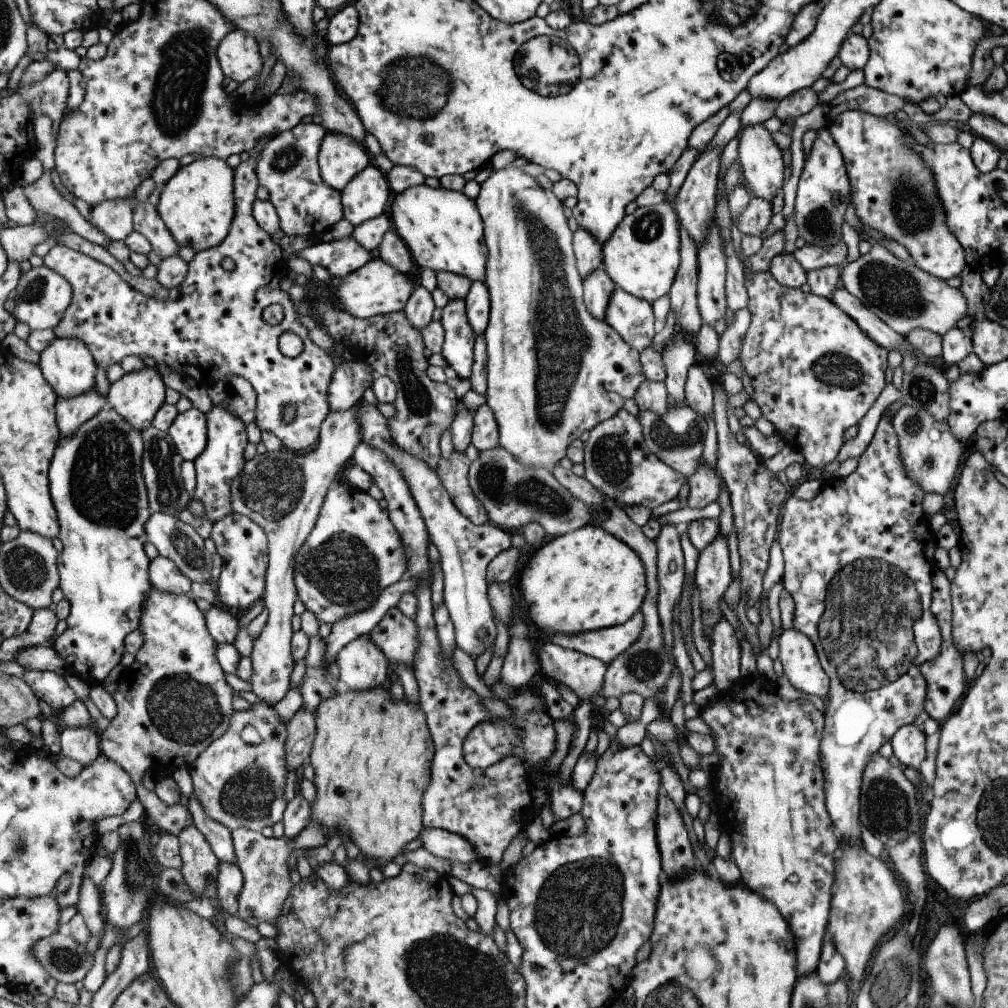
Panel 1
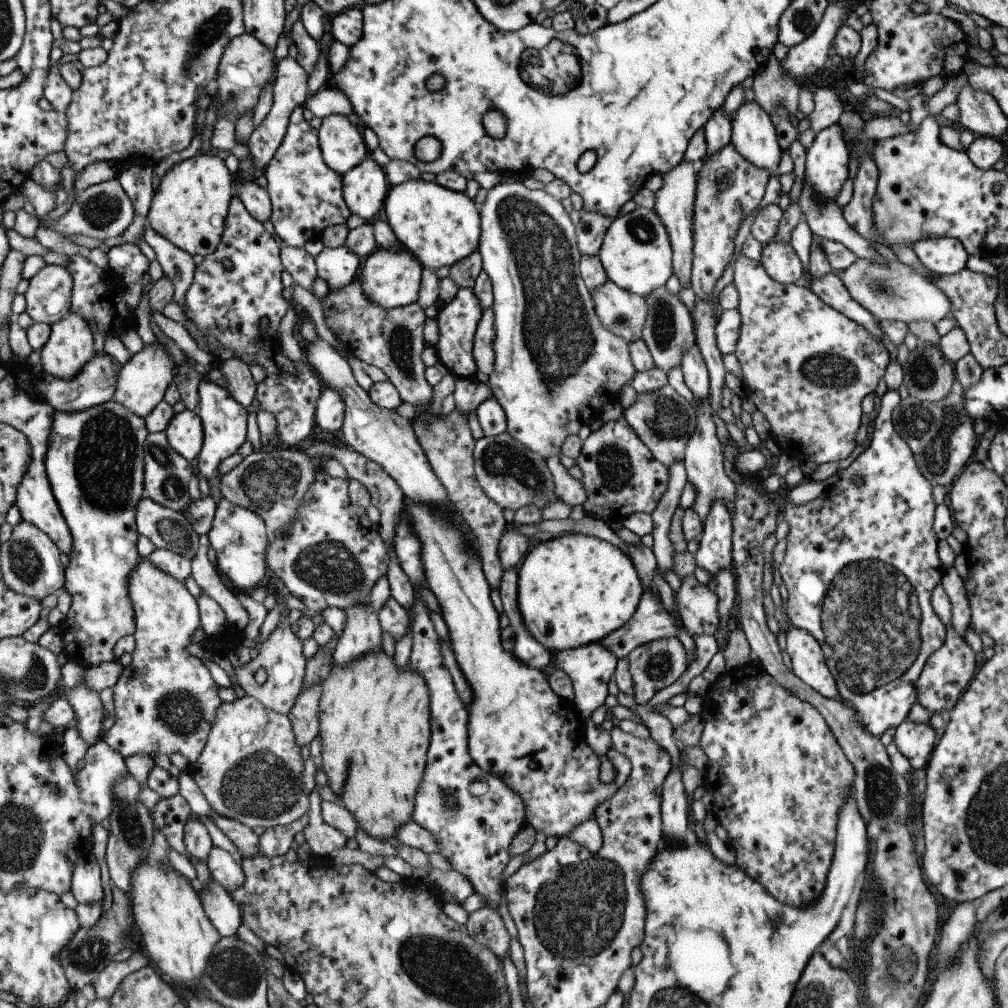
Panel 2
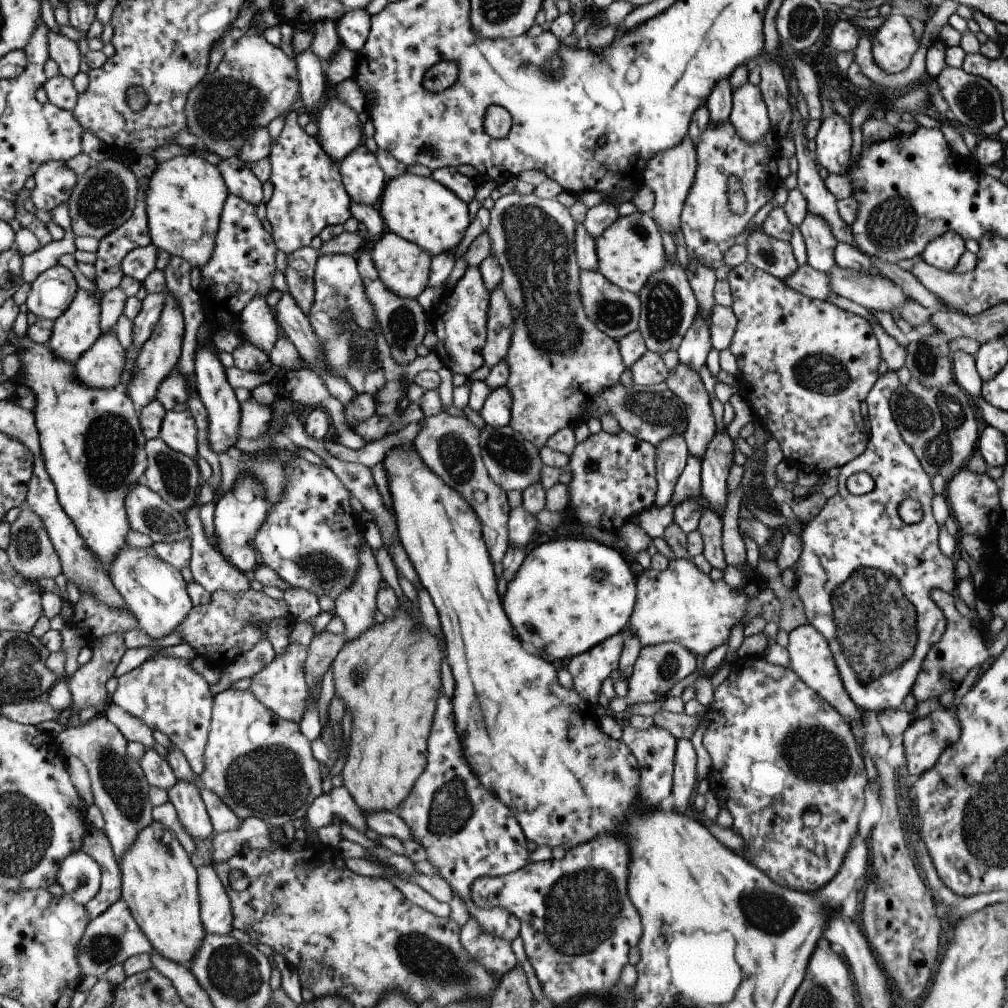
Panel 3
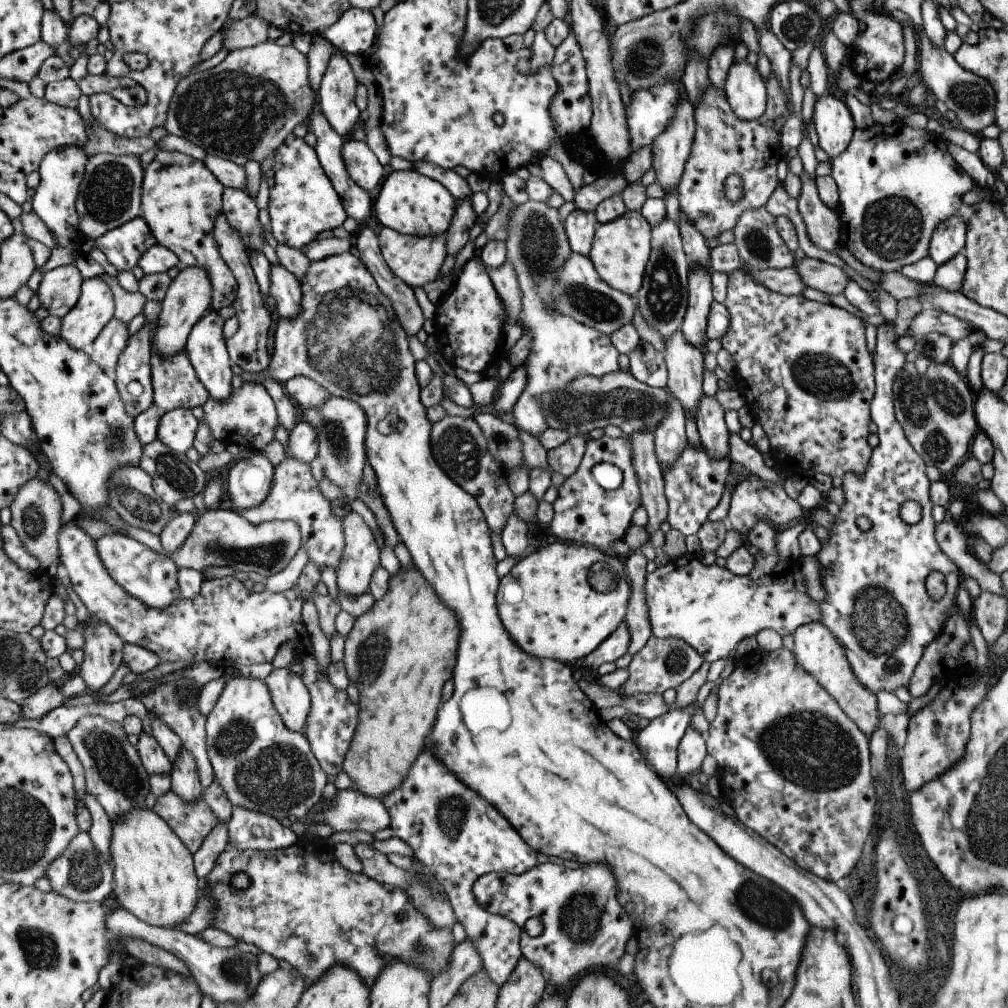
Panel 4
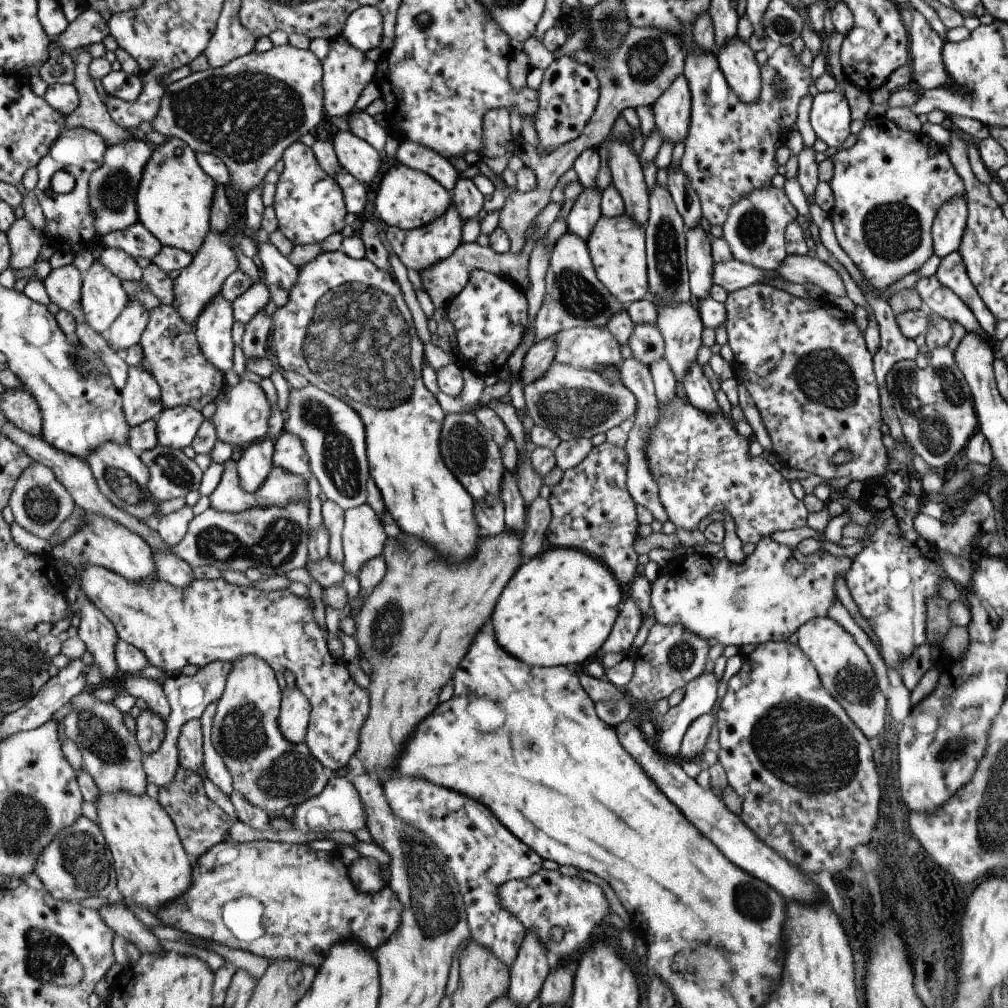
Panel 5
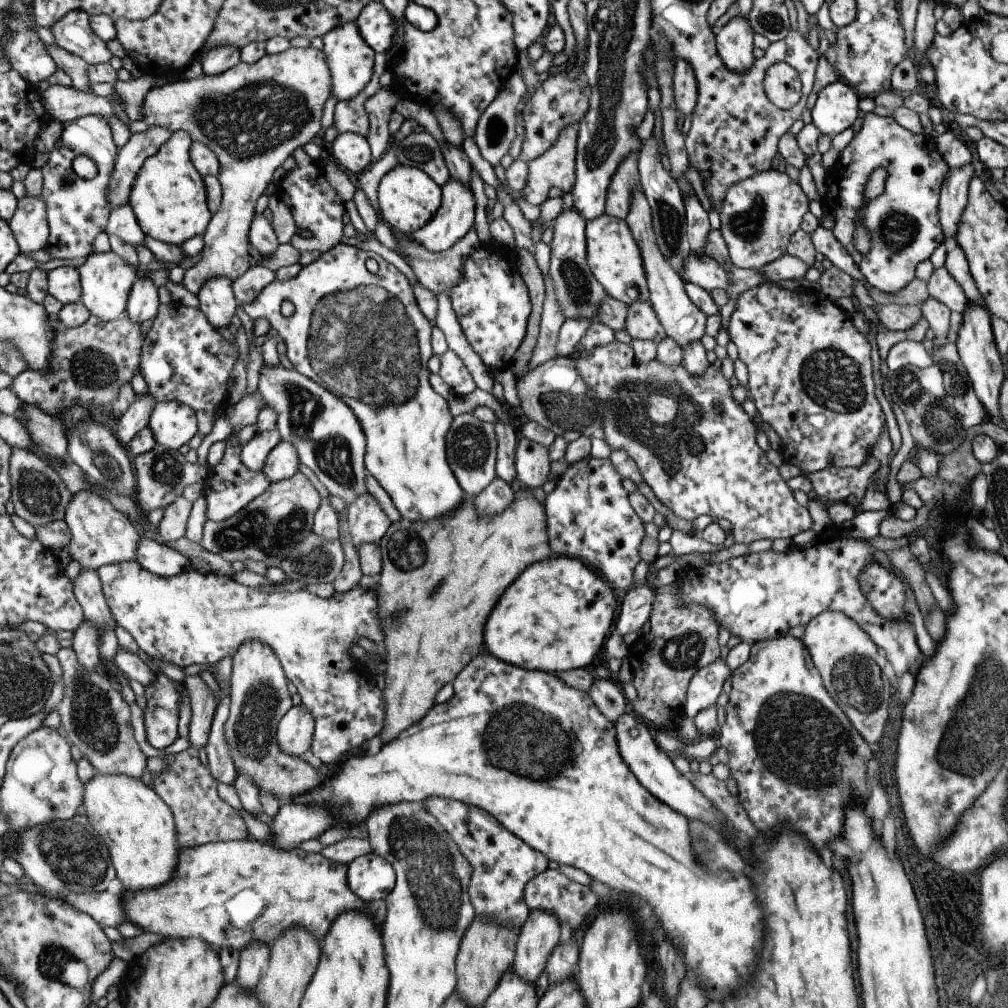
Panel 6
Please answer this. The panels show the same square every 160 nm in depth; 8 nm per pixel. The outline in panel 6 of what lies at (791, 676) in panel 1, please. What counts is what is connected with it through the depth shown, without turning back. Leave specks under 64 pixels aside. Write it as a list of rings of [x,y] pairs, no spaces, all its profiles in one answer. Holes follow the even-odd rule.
[[[819,613],[815,618],[809,619],[804,627],[802,643],[819,671],[827,694],[838,704],[866,744],[877,742],[889,716],[892,692],[887,677],[883,675],[883,666],[887,664],[884,654],[879,654],[878,646],[873,644],[869,635],[845,613]]]

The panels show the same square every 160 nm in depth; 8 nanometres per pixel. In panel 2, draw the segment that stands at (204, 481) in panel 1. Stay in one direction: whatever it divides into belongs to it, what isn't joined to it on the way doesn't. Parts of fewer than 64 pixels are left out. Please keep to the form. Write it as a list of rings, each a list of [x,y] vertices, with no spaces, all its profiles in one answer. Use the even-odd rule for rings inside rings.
[[[207,374],[203,375],[200,382],[200,408],[198,413],[199,416],[202,416],[205,436],[204,447],[195,466],[196,472],[207,478],[211,487],[210,494],[216,504],[224,497],[224,494],[219,490],[219,464],[223,460],[227,460],[229,456],[233,456],[249,437],[247,424],[251,424],[251,412],[247,412],[247,409],[230,393],[225,385],[209,380]]]

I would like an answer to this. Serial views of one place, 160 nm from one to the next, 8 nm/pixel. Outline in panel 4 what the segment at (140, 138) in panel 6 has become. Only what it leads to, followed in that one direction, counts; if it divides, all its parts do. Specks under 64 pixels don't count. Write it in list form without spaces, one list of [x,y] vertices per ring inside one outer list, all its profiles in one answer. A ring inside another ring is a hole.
[[[99,153],[89,159],[76,206],[82,236],[96,240],[141,216],[144,167],[140,155]]]

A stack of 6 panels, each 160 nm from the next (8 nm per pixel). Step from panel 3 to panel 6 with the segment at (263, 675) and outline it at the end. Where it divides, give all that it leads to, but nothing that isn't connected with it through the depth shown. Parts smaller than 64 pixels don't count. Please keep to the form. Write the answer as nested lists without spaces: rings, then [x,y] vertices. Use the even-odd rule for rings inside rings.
[[[303,705],[292,706],[277,726],[277,743],[279,750],[291,756],[303,754],[309,750],[314,720],[310,712]]]

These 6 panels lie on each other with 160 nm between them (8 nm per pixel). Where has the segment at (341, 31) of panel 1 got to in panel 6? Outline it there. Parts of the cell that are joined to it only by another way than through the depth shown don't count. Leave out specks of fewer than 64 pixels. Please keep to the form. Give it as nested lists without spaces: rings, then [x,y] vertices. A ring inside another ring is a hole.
[[[368,1],[354,20],[360,37],[379,54],[393,44],[396,26],[394,18],[380,1]]]

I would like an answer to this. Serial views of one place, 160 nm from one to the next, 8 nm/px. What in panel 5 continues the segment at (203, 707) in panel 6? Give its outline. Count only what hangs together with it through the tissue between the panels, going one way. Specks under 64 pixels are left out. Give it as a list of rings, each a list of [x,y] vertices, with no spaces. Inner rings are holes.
[[[191,719],[183,726],[179,740],[180,764],[197,772],[204,764],[204,730],[201,719]]]

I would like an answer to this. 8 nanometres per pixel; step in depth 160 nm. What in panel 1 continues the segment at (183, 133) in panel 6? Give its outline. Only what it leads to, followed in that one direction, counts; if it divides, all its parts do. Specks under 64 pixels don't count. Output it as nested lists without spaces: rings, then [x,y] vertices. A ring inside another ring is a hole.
[[[205,157],[181,166],[166,182],[160,193],[157,210],[180,246],[190,246],[196,253],[218,247],[230,234],[236,209],[235,173],[226,160]]]

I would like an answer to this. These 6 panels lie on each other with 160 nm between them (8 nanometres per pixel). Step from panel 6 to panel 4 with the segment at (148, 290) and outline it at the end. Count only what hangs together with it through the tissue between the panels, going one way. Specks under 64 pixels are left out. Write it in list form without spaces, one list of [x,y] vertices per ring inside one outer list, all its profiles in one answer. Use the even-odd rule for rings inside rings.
[[[115,317],[92,344],[91,358],[99,363],[109,376],[115,378],[119,357],[129,346],[130,338],[127,323]]]

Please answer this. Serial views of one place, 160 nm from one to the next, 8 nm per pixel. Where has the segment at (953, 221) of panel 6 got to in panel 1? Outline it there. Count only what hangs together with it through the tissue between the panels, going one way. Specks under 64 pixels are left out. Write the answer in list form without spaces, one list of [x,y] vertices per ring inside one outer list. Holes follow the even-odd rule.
[[[850,110],[839,113],[827,123],[827,128],[841,153],[850,184],[851,202],[861,224],[882,232],[887,239],[901,244],[915,262],[915,266],[939,280],[945,281],[958,276],[962,268],[967,266],[963,249],[947,228],[930,170],[902,138],[907,135],[902,124],[891,124],[887,118],[876,117],[860,110]]]

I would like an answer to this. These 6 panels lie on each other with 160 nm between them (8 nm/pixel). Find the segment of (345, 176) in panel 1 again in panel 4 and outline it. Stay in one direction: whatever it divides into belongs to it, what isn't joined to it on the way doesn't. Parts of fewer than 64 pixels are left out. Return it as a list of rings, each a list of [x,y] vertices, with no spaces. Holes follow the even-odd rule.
[[[337,51],[328,60],[319,88],[315,91],[317,110],[325,117],[329,126],[343,139],[349,140],[351,132],[359,127],[359,110],[354,103],[354,90],[358,85],[355,76],[343,55]]]

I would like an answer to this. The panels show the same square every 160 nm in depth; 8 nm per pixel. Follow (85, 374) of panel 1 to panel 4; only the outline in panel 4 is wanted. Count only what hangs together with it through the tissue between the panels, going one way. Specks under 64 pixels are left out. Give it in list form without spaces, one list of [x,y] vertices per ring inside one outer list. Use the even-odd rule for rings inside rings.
[[[103,277],[85,279],[77,306],[64,316],[63,338],[76,349],[93,344],[115,318],[116,300],[112,286]]]

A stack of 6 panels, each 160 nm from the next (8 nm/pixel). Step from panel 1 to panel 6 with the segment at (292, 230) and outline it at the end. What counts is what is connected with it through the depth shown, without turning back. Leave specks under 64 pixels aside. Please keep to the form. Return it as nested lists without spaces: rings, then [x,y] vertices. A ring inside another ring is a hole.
[[[299,147],[293,152],[295,168],[287,172],[282,180],[277,183],[275,194],[291,213],[295,222],[296,231],[288,242],[300,253],[307,252],[327,252],[340,242],[343,228],[341,218],[344,213],[344,203],[332,186],[325,180],[321,169],[310,160],[303,148]]]

